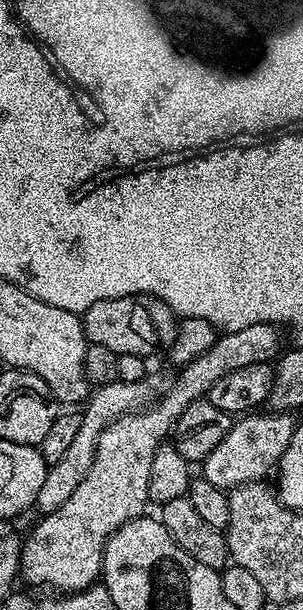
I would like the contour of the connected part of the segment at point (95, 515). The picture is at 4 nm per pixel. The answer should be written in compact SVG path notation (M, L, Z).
M259 323L221 334L202 357L179 368L180 380L169 391L167 388L151 405L115 419L98 437L90 473L86 473L82 485L74 489L70 501L54 514L43 516L39 520L41 523L23 540L20 552L23 574L52 575L59 563L68 563L68 571L56 579L61 592L85 591L93 586L102 575L108 538L122 525L145 514L144 506L150 503L148 482L154 453L169 438L182 409L195 399L205 398L214 381L237 369L259 363L271 364L286 347L280 331L283 330L277 324Z

